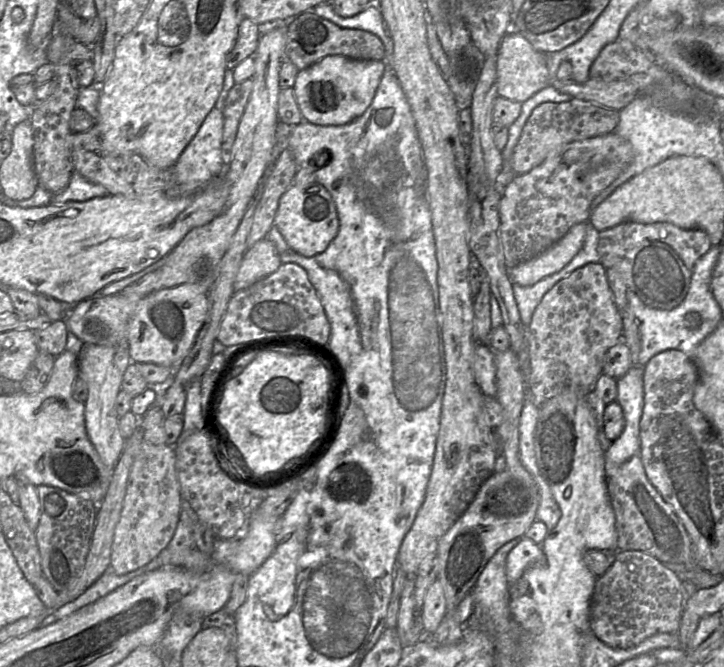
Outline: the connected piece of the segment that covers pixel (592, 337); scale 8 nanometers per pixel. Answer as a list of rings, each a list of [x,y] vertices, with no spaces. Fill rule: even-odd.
[[[597,262],[574,270],[543,296],[530,323],[527,328],[525,327],[525,347],[527,347],[530,362],[530,374],[525,380],[528,387],[527,399],[532,399],[537,406],[541,406],[566,389],[574,389],[586,395],[593,392],[602,374],[605,354],[609,348],[621,342],[621,335],[621,311],[613,301],[606,269]]]

